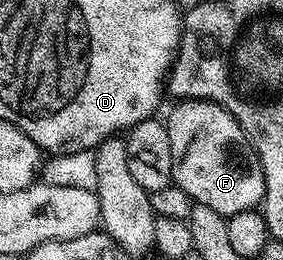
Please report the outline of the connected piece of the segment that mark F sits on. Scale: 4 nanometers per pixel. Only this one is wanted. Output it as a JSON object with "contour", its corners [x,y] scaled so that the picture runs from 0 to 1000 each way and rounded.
{"contour":[[[657,381],[640,392],[647,404],[629,404],[601,435],[601,454],[583,454],[580,477],[594,504],[594,550],[608,550],[608,673],[615,677],[611,708],[636,719],[636,735],[650,735],[671,754],[671,769],[689,788],[717,788],[721,796],[749,796],[749,812],[784,823],[788,835],[809,842],[823,819],[848,812],[876,812],[880,804],[912,804],[929,785],[940,754],[940,708],[933,704],[933,658],[926,654],[926,627],[912,615],[908,596],[894,573],[869,546],[869,527],[848,504],[848,488],[834,473],[827,450],[802,435],[781,404],[756,400],[739,381]]]}

